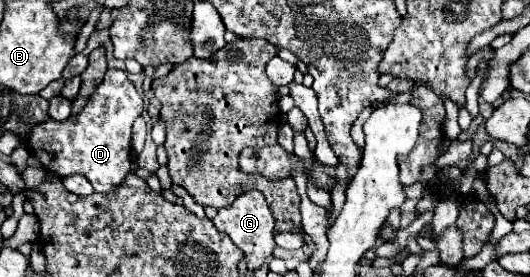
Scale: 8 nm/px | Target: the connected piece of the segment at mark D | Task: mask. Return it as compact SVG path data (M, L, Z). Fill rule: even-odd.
M108 69L104 81L98 85L96 93L88 99L80 115L68 121L48 119L32 127L26 141L28 151L38 157L46 171L68 177L74 173L84 175L94 191L110 193L114 191L130 171L130 149L132 149L132 123L144 111L144 103L132 81L120 69Z

